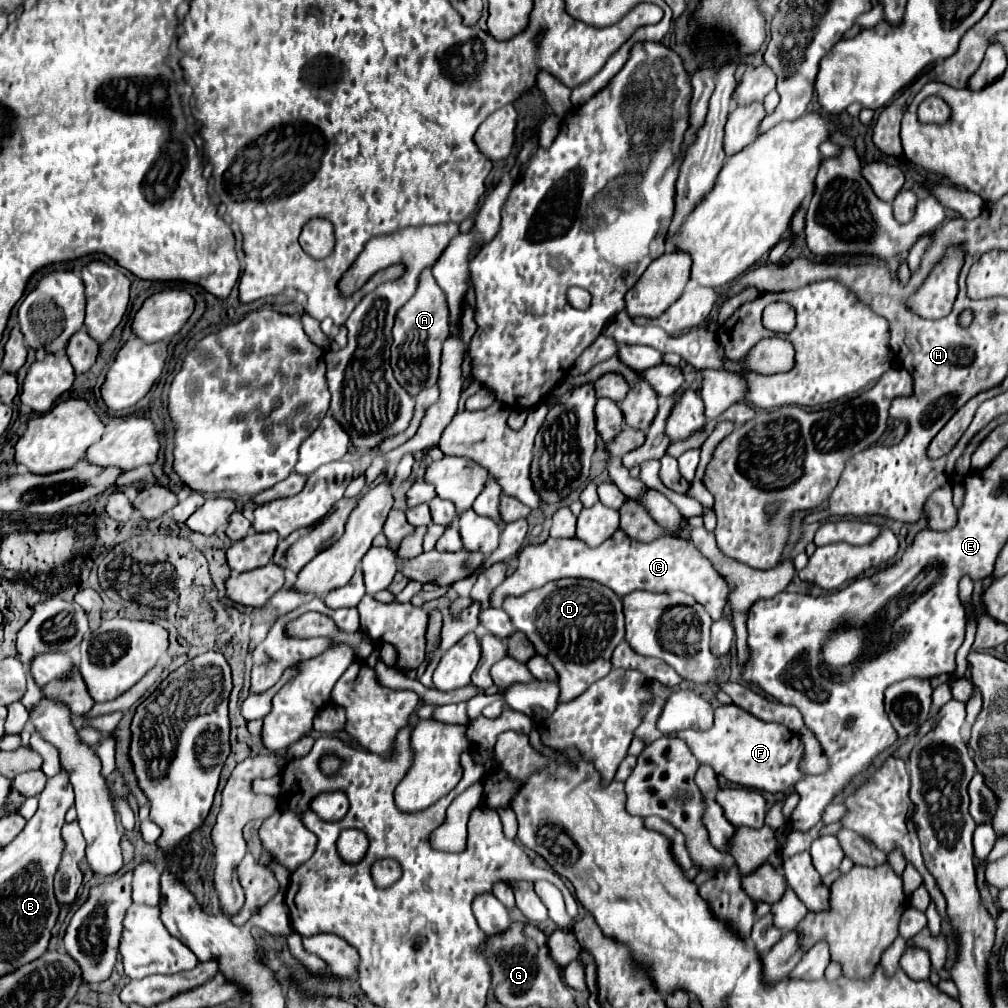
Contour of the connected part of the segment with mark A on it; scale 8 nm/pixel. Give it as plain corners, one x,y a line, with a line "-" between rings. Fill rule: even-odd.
426,267
420,273
418,289
410,297
410,301
406,301
404,307
398,309
392,335
394,335
394,341
392,341
392,349
390,349
392,351
390,365
392,365
396,381
412,397
416,397
424,387
436,385
442,343
448,337
448,303
444,299
444,291
440,291
436,279
432,279
430,267

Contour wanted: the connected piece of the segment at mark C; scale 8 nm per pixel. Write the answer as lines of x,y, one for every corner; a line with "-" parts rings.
618,529
600,547
588,547
578,539
552,539
552,537
548,537
540,545
532,543
526,545
518,553
518,567
514,569
514,573
492,591
490,607
502,607
502,601
508,595
522,595
530,589
542,587
544,583
562,577
580,577
598,581
616,591
616,595
620,597
636,589
654,593
684,591
692,595
708,611
712,621
722,619
724,607
728,603
728,587
724,579
714,571
712,563
692,543
678,537
664,537
652,543
638,543

